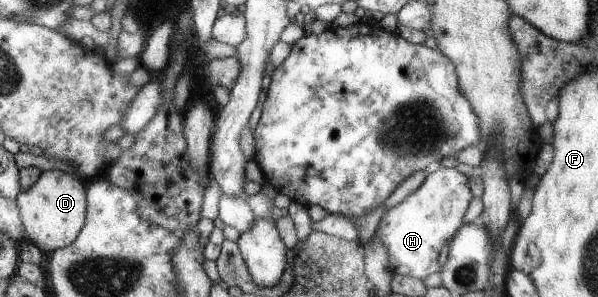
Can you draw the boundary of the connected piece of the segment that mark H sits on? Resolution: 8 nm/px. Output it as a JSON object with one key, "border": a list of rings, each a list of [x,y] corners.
{"border":[[[440,167],[427,175],[419,190],[407,196],[399,206],[387,210],[376,230],[387,248],[390,271],[418,279],[436,273],[439,270],[439,250],[453,238],[455,230],[459,230],[469,200],[471,190],[467,186],[467,176],[457,172],[455,167]]]}

